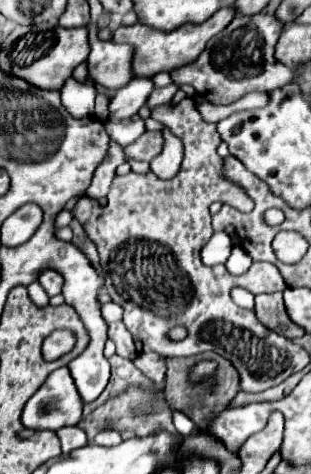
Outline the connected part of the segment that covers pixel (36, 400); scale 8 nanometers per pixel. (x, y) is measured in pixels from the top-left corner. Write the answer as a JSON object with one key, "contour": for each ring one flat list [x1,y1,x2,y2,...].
{"contour":[[68,367,52,371,44,385,26,401,22,425,28,429,60,429,82,419,82,399]]}

